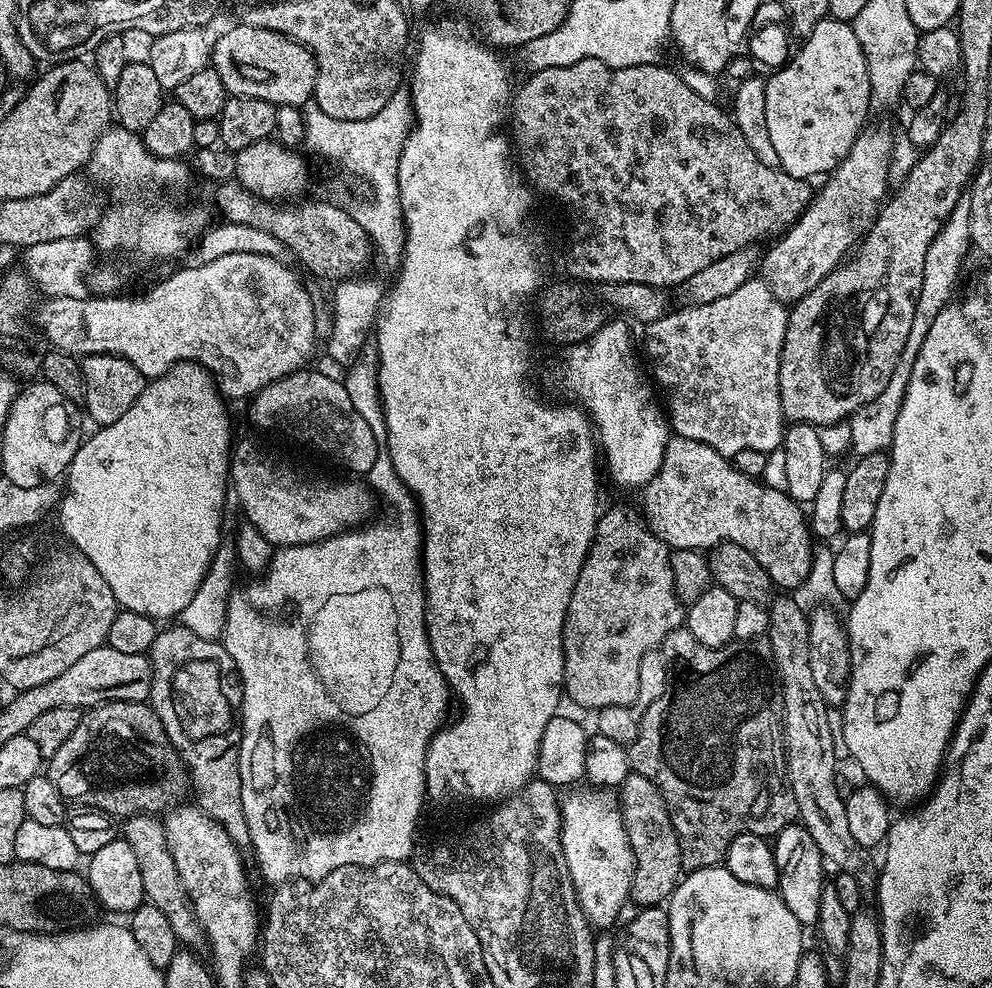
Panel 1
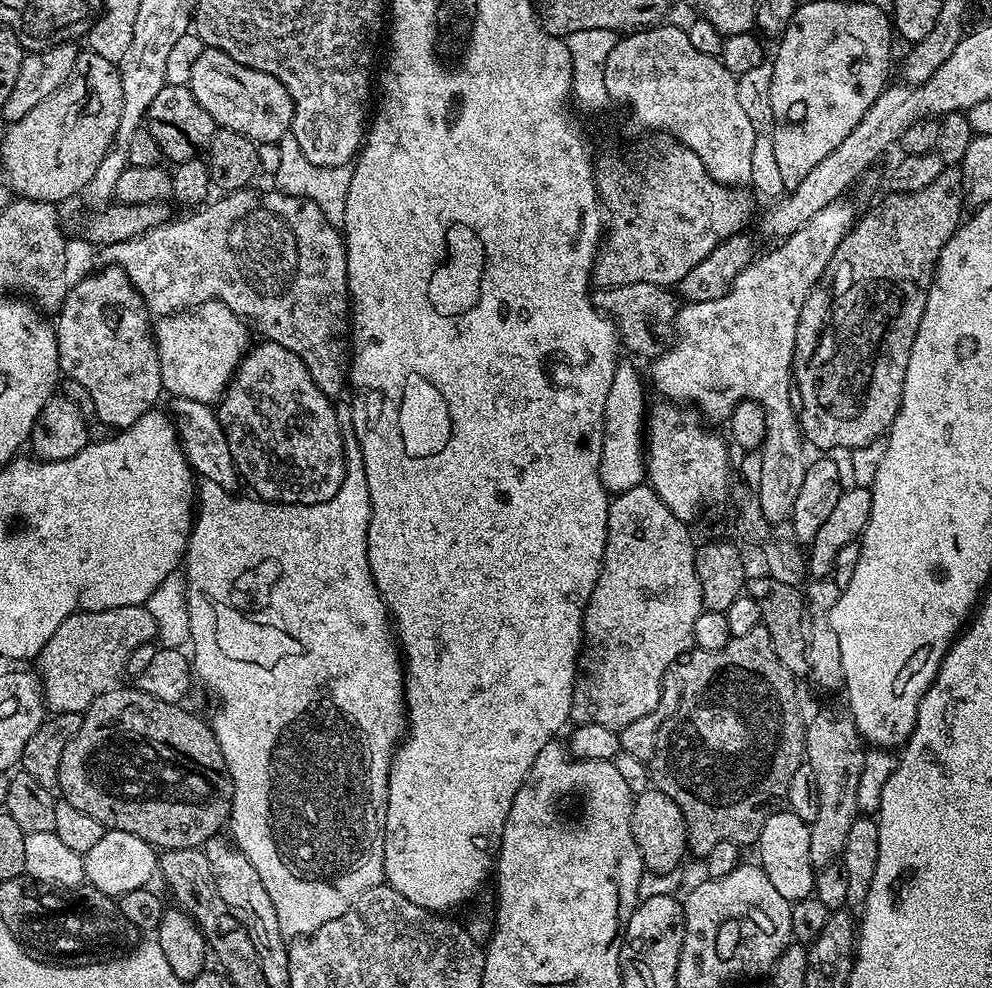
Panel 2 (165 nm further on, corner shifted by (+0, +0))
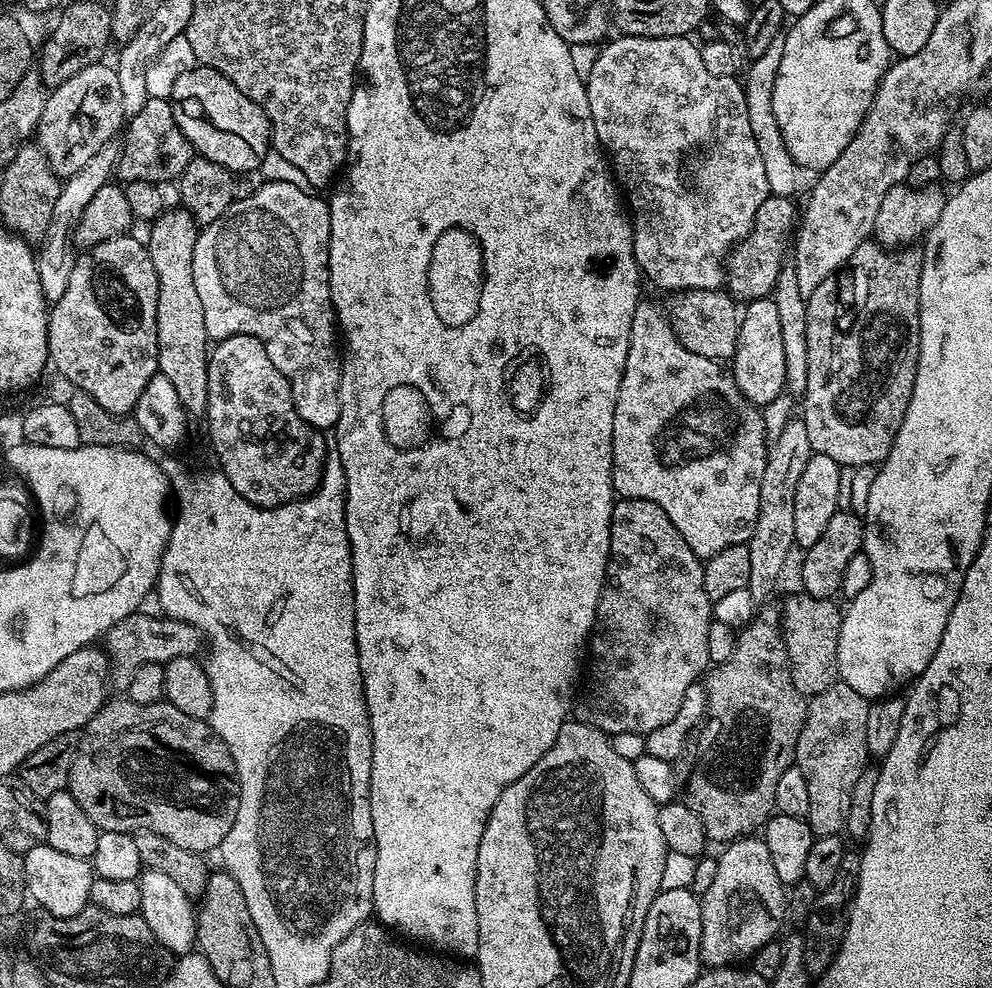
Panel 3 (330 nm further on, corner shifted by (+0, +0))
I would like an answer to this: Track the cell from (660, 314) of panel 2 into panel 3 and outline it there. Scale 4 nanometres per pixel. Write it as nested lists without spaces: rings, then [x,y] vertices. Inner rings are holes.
[[[720,288],[686,290],[671,293],[667,299],[668,320],[672,324],[674,334],[680,339],[682,346],[686,346],[686,350],[694,350],[694,354],[702,354],[702,358],[710,358],[717,362],[731,361],[738,342],[742,315],[741,305],[731,292]]]

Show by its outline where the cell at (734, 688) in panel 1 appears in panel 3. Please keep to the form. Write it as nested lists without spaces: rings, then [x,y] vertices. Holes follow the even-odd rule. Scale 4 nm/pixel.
[[[761,603],[752,621],[737,635],[734,654],[730,654],[726,662],[715,665],[706,676],[708,714],[702,727],[695,733],[694,747],[687,753],[686,761],[692,769],[688,776],[679,777],[678,792],[682,803],[690,806],[698,818],[702,818],[704,833],[712,842],[739,840],[741,836],[750,836],[763,829],[776,812],[778,778],[782,778],[786,769],[793,767],[796,759],[798,738],[808,713],[808,700],[798,690],[798,686],[794,686],[781,612],[779,603]],[[719,748],[724,751],[721,764],[716,761]]]

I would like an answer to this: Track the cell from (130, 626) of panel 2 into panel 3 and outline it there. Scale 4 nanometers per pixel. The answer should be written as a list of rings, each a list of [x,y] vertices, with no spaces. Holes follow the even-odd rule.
[[[133,612],[131,616],[122,618],[103,637],[103,647],[106,649],[111,664],[110,684],[117,693],[127,693],[132,672],[143,664],[169,664],[174,658],[196,656],[199,653],[202,637],[199,630],[187,624],[185,620],[169,620],[167,616],[148,617],[141,612]]]

